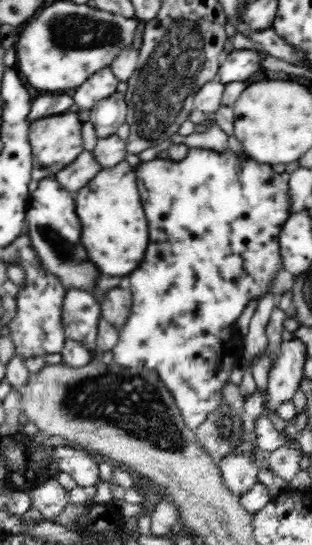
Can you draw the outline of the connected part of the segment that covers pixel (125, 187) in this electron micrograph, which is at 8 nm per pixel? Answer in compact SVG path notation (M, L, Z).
M127 160L113 165L113 167L103 168L88 185L76 191L74 194L76 212L82 225L81 241L89 253L89 259L107 275L113 277L128 278L132 271L140 267L147 245L149 245L148 221L142 206L140 191L136 180L136 170L129 166Z

